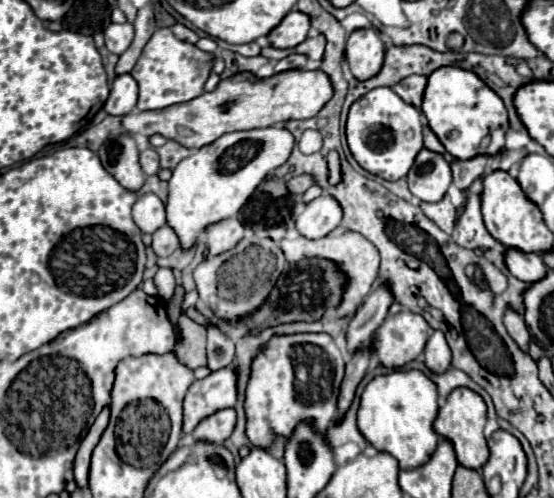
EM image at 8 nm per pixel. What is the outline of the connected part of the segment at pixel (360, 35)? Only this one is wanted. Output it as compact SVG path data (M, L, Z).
M365 27L365 29L353 31L349 35L345 55L349 61L351 73L359 81L365 81L365 79L377 75L383 65L383 57L385 57L383 43L379 39L377 29Z

